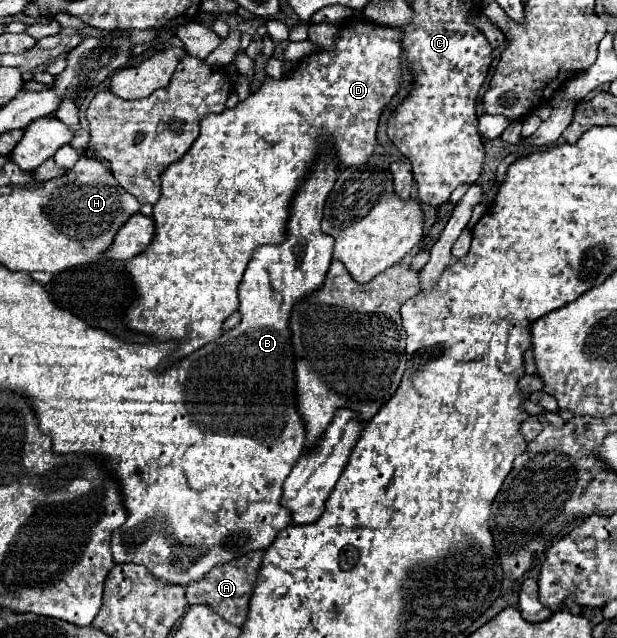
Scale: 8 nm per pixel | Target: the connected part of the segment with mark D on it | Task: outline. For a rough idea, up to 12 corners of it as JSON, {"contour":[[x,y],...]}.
{"contour":[[400,35],[336,49],[202,119],[126,261],[130,331],[224,333],[320,147],[374,153]]}

